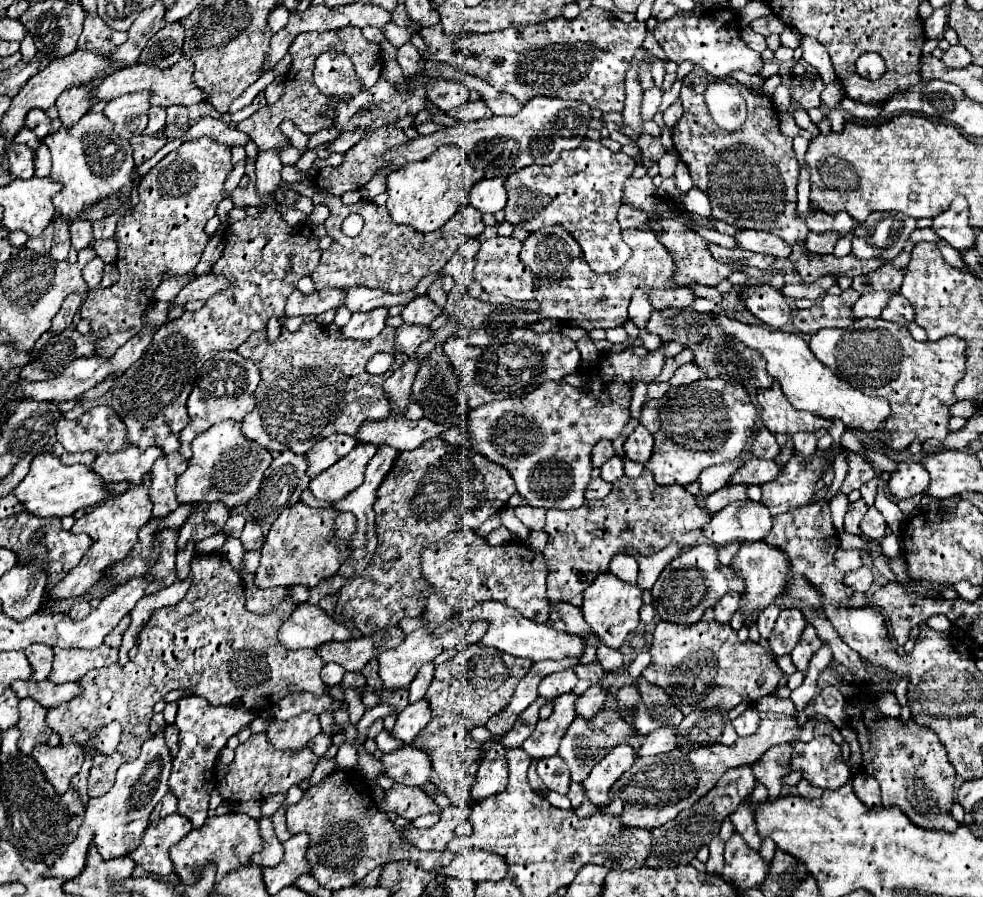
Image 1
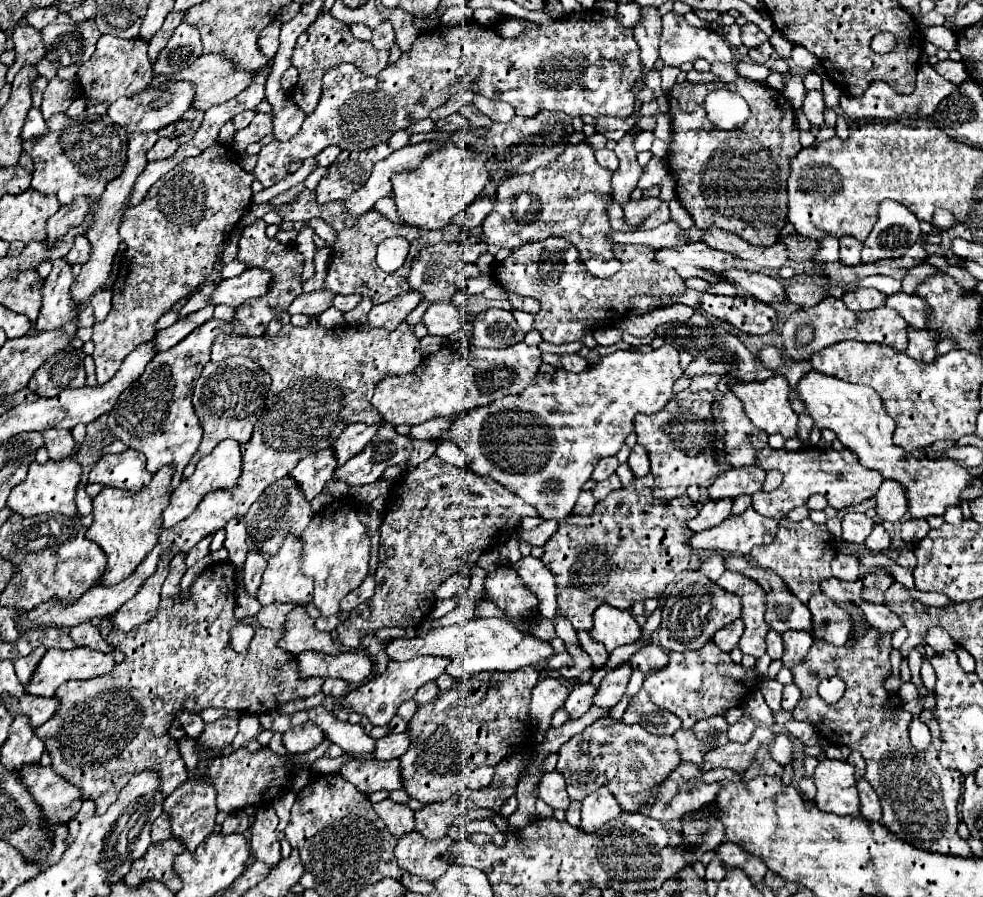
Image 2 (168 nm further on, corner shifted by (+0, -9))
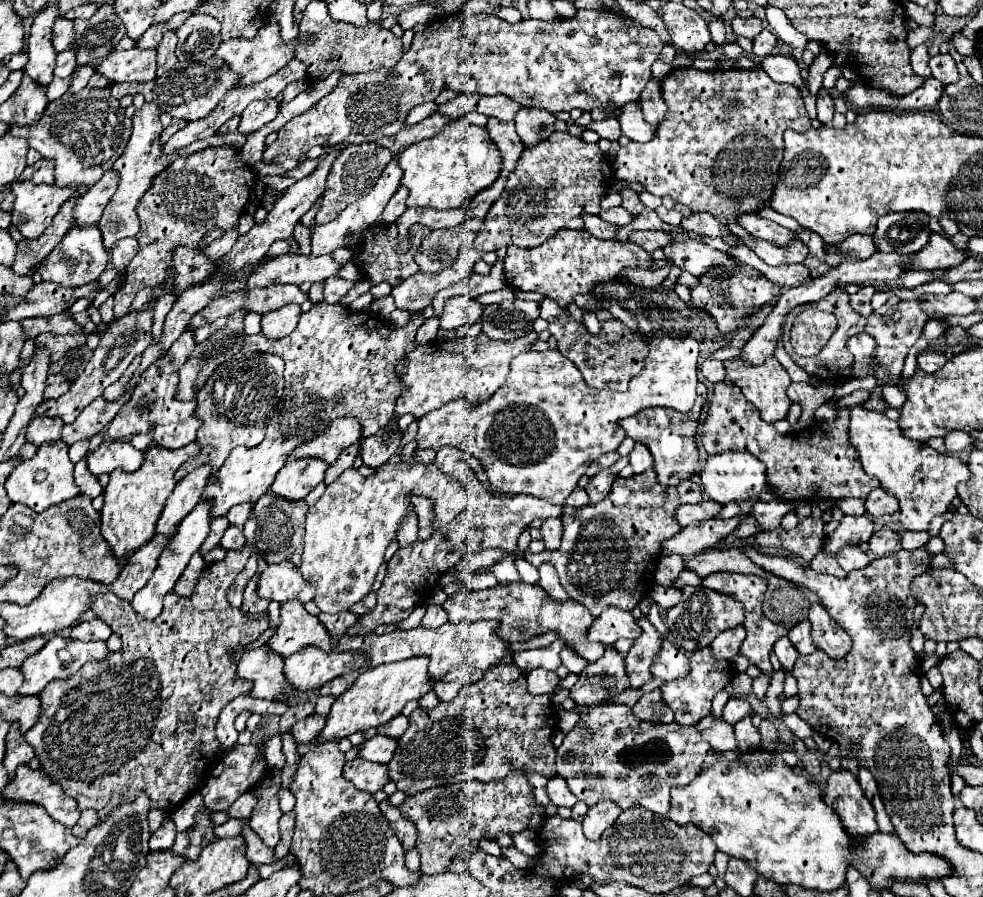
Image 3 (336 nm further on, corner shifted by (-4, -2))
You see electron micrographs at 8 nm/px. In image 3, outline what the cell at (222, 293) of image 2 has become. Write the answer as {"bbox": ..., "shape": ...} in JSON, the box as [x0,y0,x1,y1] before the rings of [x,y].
{"bbox":[247,254,341,288],"shape":[[[283,254],[273,260],[263,262],[255,274],[251,274],[247,288],[255,286],[265,288],[271,284],[297,284],[303,282],[321,282],[329,276],[337,276],[341,272],[341,264],[335,262],[331,254],[325,256],[299,256],[299,254]]]}

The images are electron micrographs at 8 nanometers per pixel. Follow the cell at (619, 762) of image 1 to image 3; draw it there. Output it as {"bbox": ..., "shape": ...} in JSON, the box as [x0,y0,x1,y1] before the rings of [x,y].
{"bbox":[583,800,621,840],"shape":[[[601,800],[595,806],[589,808],[585,820],[583,820],[583,832],[589,840],[599,840],[601,834],[615,824],[619,818],[621,808],[609,800]]]}

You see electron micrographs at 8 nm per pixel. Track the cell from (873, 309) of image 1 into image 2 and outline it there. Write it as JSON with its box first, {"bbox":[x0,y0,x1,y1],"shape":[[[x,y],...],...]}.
{"bbox":[883,293,925,329],"shape":[[[893,293],[887,295],[883,301],[885,307],[897,311],[909,325],[917,327],[917,329],[925,329],[925,301],[921,301],[921,297],[917,295],[907,295],[907,293]]]}

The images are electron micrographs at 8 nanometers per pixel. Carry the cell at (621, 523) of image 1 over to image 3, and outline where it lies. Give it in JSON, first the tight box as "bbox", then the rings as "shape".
{"bbox":[519,468,702,618],"shape":[[[655,468],[631,478],[615,478],[611,492],[599,504],[563,508],[561,520],[565,534],[561,550],[543,550],[533,554],[525,548],[519,554],[533,566],[553,562],[569,598],[581,602],[595,618],[605,606],[633,610],[651,588],[651,568],[661,556],[661,542],[679,532],[677,522],[673,522],[673,510],[681,504],[701,502],[702,494],[700,486],[691,480],[677,486],[661,486]]]}

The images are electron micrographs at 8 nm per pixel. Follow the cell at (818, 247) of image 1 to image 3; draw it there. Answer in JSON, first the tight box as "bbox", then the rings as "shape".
{"bbox":[737,214,795,244],"shape":[[[741,214],[737,218],[737,222],[753,236],[761,238],[761,240],[767,240],[767,242],[773,242],[773,244],[787,244],[791,240],[795,240],[793,232],[771,222],[771,220],[765,220],[761,218],[759,214]]]}

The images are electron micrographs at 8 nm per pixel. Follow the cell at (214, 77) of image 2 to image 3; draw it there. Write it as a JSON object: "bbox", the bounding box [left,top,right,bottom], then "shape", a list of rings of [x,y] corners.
{"bbox":[215,16,299,86],"shape":[[[271,16],[271,18],[265,22],[265,26],[259,28],[259,32],[255,34],[255,38],[251,38],[251,40],[247,40],[247,38],[233,38],[233,40],[227,40],[227,42],[223,42],[223,44],[217,48],[215,56],[217,56],[217,58],[223,58],[225,64],[227,64],[231,70],[243,74],[243,80],[241,80],[239,86],[251,86],[251,84],[263,82],[263,80],[269,78],[271,74],[275,74],[275,72],[279,72],[283,66],[287,66],[287,64],[295,58],[297,40],[299,40],[299,38],[295,38],[295,40],[291,40],[291,42],[283,42],[281,32],[279,32],[279,22]]]}

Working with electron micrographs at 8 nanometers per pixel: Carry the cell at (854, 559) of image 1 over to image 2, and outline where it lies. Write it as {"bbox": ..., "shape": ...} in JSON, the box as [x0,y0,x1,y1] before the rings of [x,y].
{"bbox":[831,553,861,581],"shape":[[[839,553],[831,561],[831,569],[833,569],[833,577],[843,579],[843,581],[857,581],[861,577],[861,573],[859,573],[859,559],[853,557],[853,555]]]}

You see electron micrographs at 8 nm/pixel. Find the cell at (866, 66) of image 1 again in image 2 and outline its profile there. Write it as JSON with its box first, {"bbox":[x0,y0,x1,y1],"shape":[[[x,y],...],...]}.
{"bbox":[841,63,961,121],"shape":[[[923,63],[919,67],[919,73],[917,73],[917,85],[915,85],[915,91],[911,95],[899,95],[899,93],[893,93],[893,89],[889,85],[885,85],[883,81],[871,81],[871,85],[867,87],[867,91],[861,95],[861,97],[845,97],[841,95],[841,111],[851,119],[851,121],[859,121],[859,119],[899,119],[899,115],[919,115],[919,117],[929,117],[937,105],[947,97],[951,95],[953,91],[959,91],[961,85],[957,83],[951,83],[947,79],[943,79],[931,63]]]}

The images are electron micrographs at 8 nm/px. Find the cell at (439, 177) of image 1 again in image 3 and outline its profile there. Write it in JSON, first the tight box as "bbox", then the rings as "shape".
{"bbox":[401,116,501,210],"shape":[[[465,116],[449,122],[435,138],[417,142],[401,152],[401,184],[409,190],[407,206],[449,210],[463,206],[477,192],[489,188],[501,172],[501,154],[487,130],[471,124]]]}

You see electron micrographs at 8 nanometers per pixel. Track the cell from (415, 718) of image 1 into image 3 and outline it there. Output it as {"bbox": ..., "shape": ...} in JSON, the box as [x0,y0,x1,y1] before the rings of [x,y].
{"bbox":[359,734,397,764],"shape":[[[375,734],[367,742],[363,742],[363,746],[359,748],[359,758],[379,762],[379,764],[389,764],[391,758],[393,758],[395,748],[397,748],[395,738],[385,738],[385,736]]]}

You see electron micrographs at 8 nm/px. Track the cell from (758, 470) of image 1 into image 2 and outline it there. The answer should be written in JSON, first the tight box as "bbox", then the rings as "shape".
{"bbox":[707,467,765,499],"shape":[[[733,467],[723,471],[707,489],[711,499],[735,499],[743,493],[753,495],[761,491],[765,481],[765,469],[759,467]]]}

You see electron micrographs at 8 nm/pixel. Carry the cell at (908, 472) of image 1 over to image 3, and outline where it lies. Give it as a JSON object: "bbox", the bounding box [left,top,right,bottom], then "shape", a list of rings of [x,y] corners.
{"bbox":[865,488,897,516],"shape":[[[875,488],[865,500],[865,510],[869,516],[891,516],[897,512],[897,500],[885,494],[885,490]]]}

